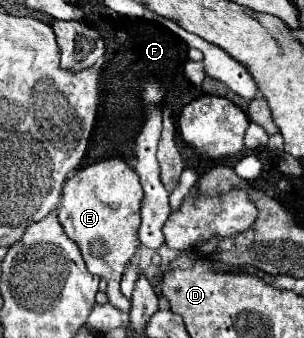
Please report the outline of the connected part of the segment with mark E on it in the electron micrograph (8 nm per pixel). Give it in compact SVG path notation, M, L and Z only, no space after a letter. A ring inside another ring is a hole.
M109 158L75 170L63 186L59 206L59 222L65 234L79 246L89 272L107 280L109 302L121 312L131 310L119 290L119 280L125 264L139 246L137 230L141 226L141 204L143 188L137 172L125 160Z

